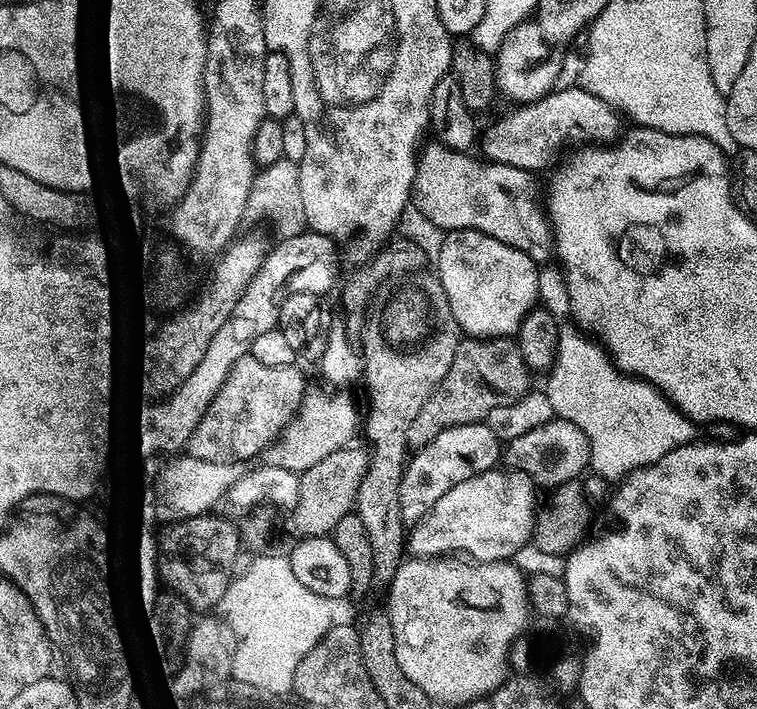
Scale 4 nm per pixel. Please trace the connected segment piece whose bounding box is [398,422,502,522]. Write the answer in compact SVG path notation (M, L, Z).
M484 422L459 424L442 430L437 436L431 437L421 448L424 449L416 457L413 455L407 461L404 477L400 479L398 495L401 521L416 522L427 516L429 510L435 507L438 498L446 494L446 490L458 486L458 482L466 482L466 478L474 478L483 472L493 471L502 456L502 441Z

